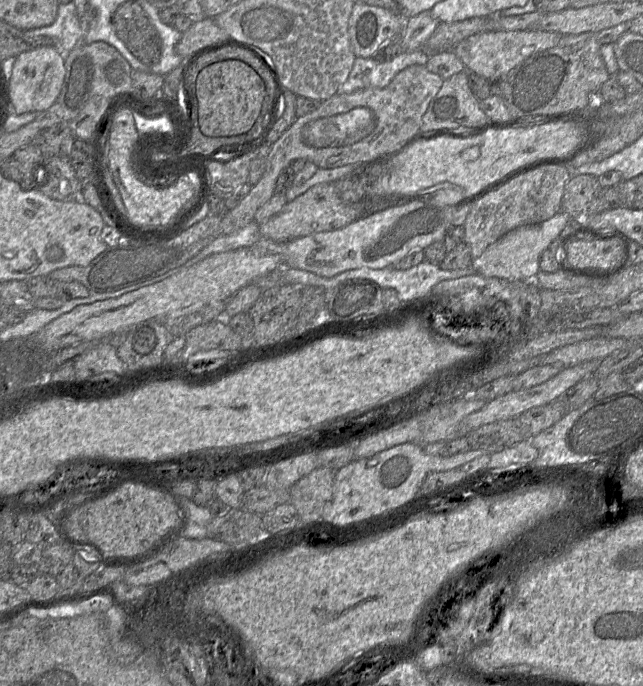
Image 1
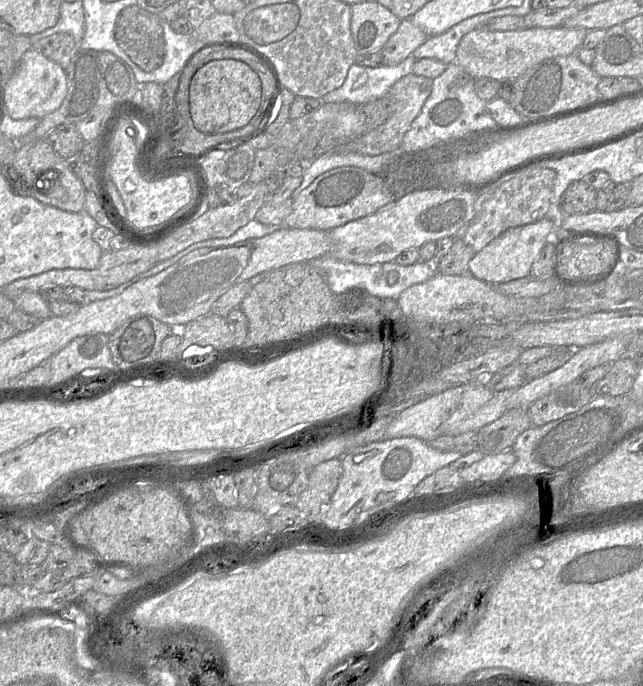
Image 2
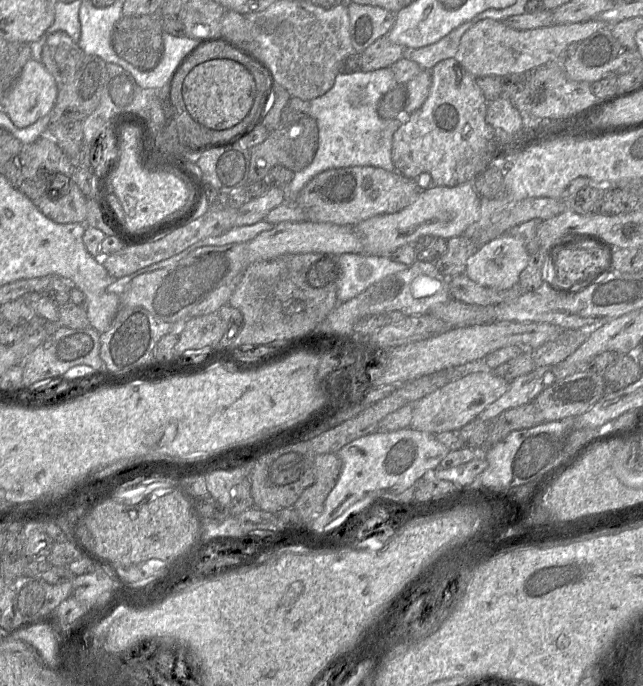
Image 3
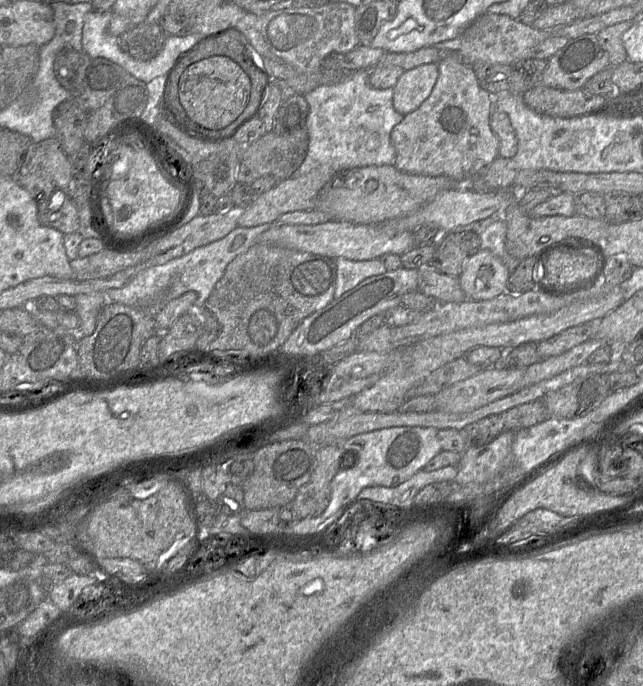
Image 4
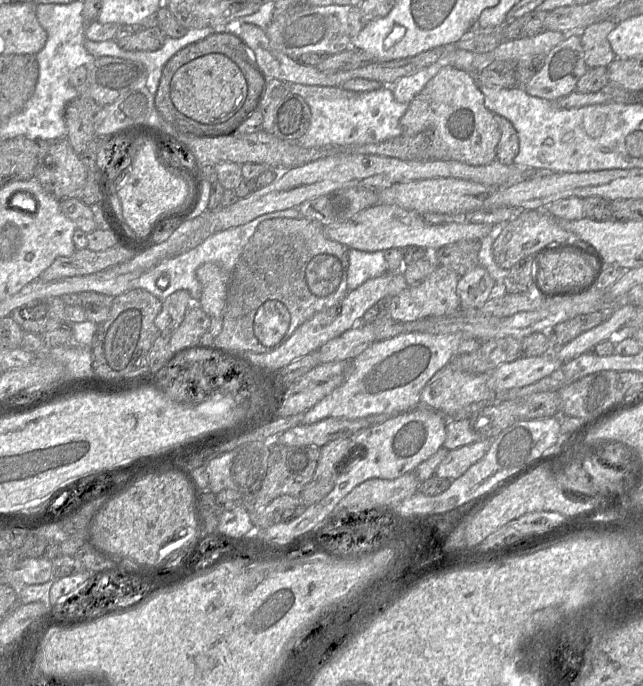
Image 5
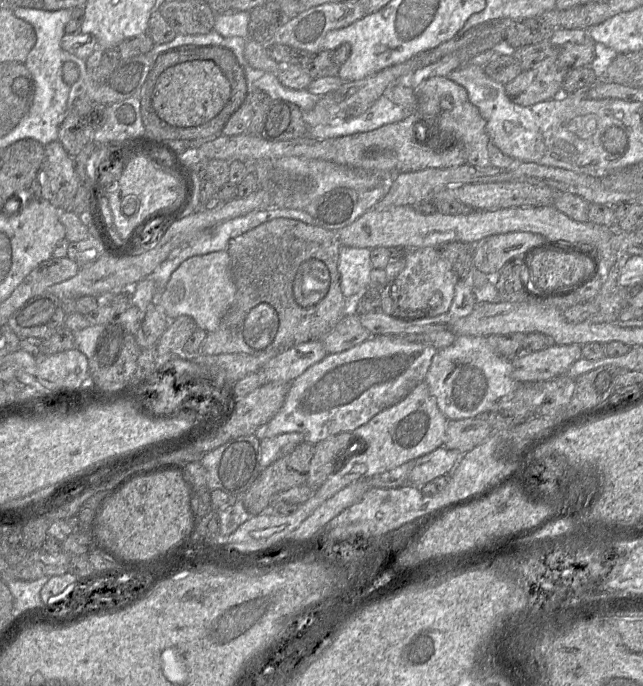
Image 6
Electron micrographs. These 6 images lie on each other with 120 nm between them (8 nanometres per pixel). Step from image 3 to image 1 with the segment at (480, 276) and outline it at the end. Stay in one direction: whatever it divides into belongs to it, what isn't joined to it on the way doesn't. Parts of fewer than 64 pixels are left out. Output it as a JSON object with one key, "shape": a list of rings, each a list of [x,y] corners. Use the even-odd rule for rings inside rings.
{"shape":[[[559,211],[553,217],[538,224],[519,226],[489,245],[484,252],[472,260],[471,267],[486,278],[502,281],[532,281],[539,269],[541,254],[559,236],[571,217]]]}

